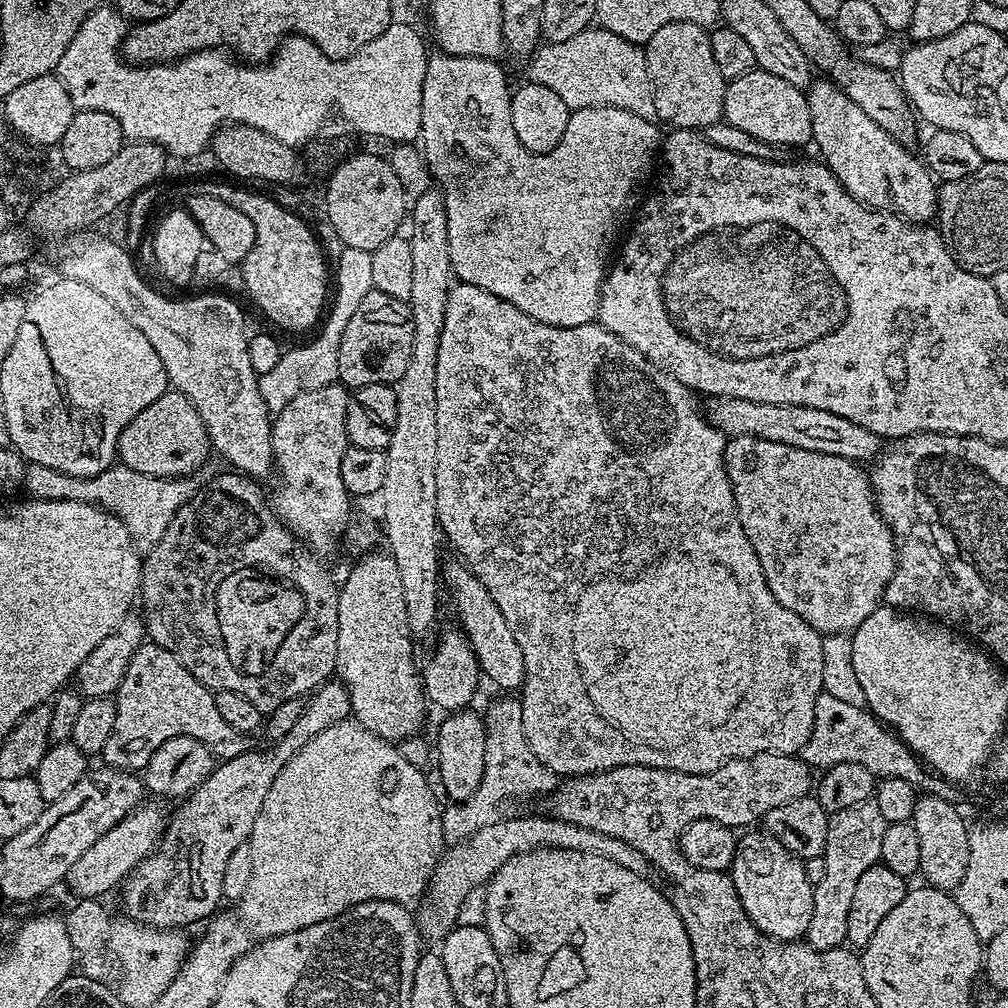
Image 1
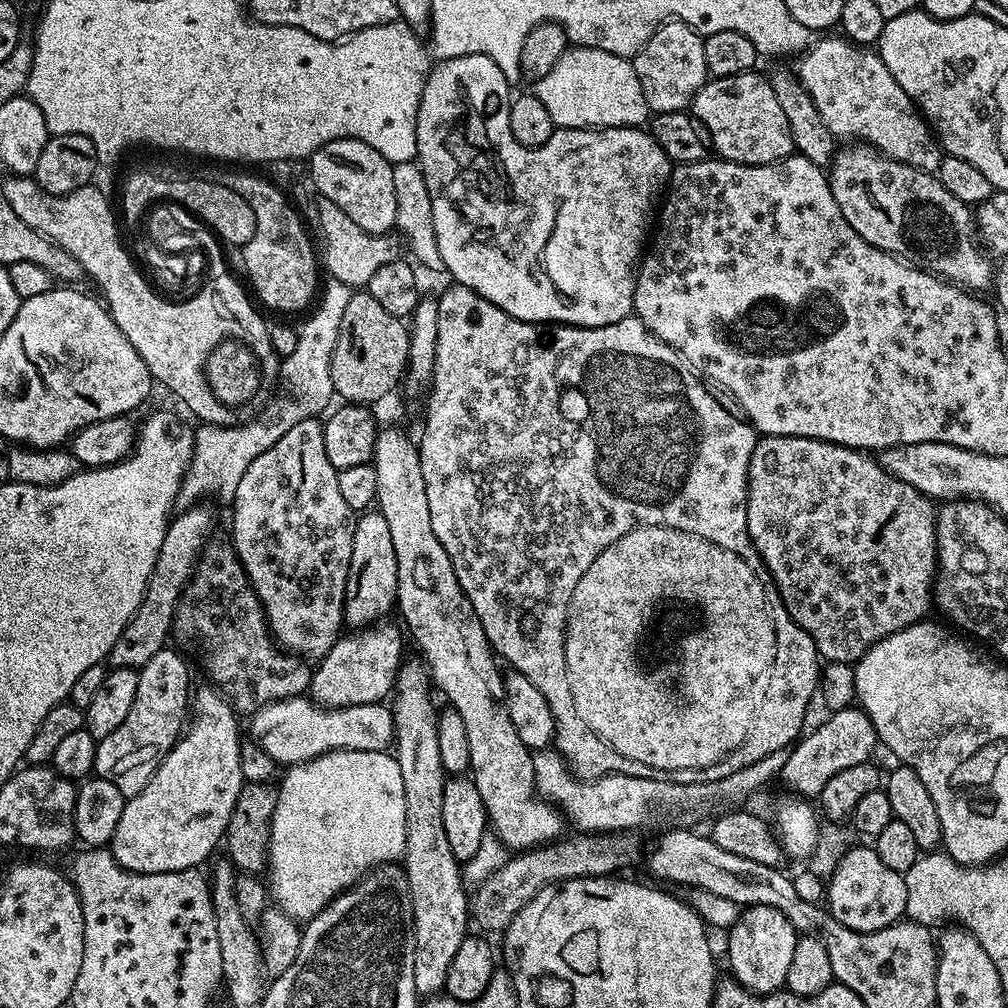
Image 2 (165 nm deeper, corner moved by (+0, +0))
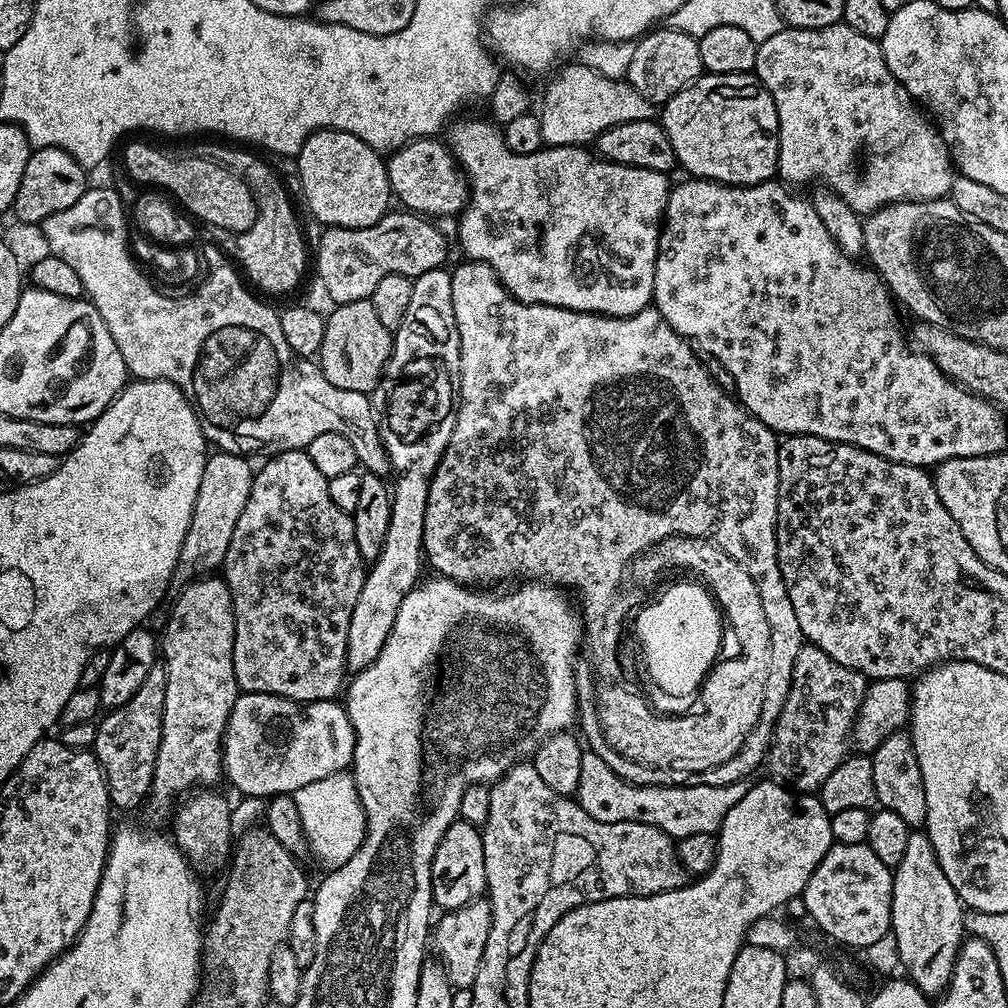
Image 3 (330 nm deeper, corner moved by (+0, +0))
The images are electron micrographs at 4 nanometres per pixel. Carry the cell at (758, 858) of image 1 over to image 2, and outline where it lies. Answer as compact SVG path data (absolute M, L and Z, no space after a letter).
M757 904L745 907L741 911L735 926L727 929L728 964L732 967L731 979L748 992L766 996L769 992L781 991L786 985L786 974L790 970L790 961L794 959L794 946L798 933L786 914L770 906Z

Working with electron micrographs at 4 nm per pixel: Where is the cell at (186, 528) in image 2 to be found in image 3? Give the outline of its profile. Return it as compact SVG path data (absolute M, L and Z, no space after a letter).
M216 450L209 455L202 470L190 530L186 530L186 542L182 542L178 566L174 566L172 578L177 585L191 584L193 580L215 573L223 565L226 550L230 550L230 538L234 538L234 526L250 498L254 468L248 464L251 463L245 457L235 456L233 452Z

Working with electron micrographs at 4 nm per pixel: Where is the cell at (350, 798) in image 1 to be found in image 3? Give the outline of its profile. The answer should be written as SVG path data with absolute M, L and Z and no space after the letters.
M347 771L330 774L330 778L322 778L318 782L310 782L310 786L302 786L302 790L295 792L298 818L302 822L304 839L307 840L311 855L316 855L327 866L339 866L346 863L362 846L368 830L368 817L364 814L364 807L356 789L356 779Z

